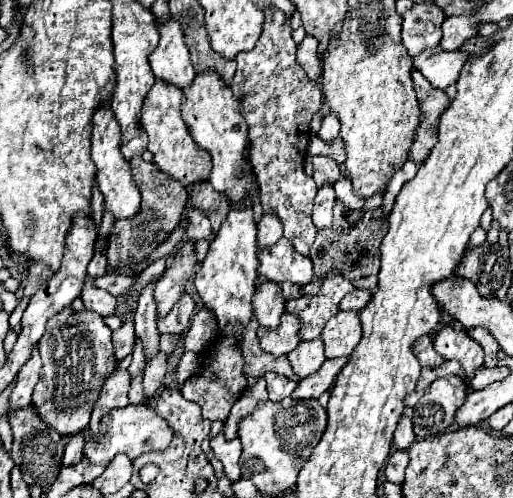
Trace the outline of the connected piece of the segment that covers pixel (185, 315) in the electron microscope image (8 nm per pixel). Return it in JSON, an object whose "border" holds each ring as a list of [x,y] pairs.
{"border":[[[184,293],[184,297],[180,297],[180,301],[174,305],[172,313],[168,313],[164,321],[158,321],[158,331],[160,333],[184,333],[190,327],[194,307],[196,307],[194,299]]]}

